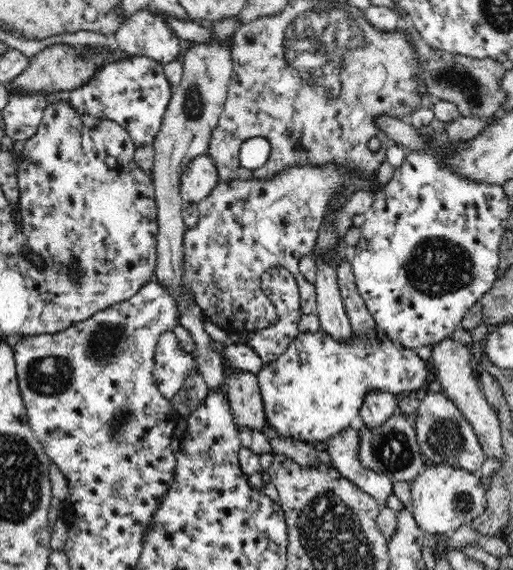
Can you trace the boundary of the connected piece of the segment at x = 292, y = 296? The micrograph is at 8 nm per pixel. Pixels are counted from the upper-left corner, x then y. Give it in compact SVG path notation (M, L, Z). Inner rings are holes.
M272 268L268 269L262 275L262 290L266 298L274 304L278 312L278 323L274 327L249 333L244 344L250 346L260 358L264 365L276 361L288 349L291 341L294 341L299 335L298 323L300 323L300 297L299 286L295 278L286 269Z

